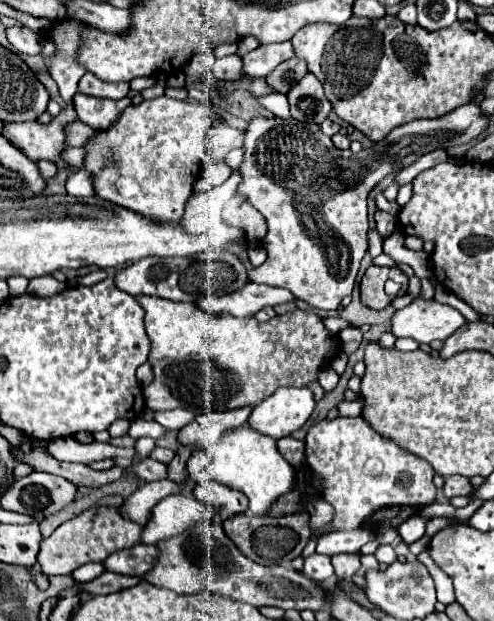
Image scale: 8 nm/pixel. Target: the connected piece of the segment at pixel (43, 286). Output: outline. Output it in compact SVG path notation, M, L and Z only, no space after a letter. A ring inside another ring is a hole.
M39 277L39 279L31 279L27 293L29 295L37 295L37 297L51 297L61 293L67 287L67 283L57 281L55 277Z

